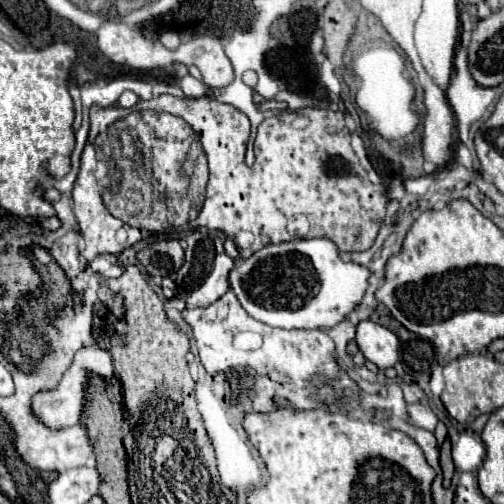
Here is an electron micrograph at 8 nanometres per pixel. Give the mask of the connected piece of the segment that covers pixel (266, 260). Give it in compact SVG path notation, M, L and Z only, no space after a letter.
M296 239L266 245L230 271L230 289L254 319L280 329L330 329L338 325L360 301L370 271L342 261L330 239Z

